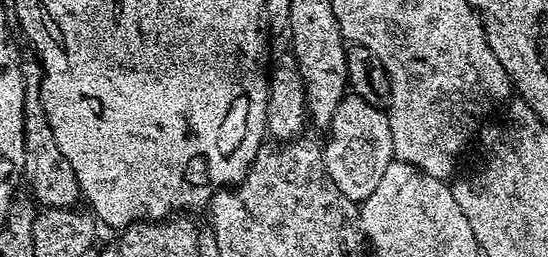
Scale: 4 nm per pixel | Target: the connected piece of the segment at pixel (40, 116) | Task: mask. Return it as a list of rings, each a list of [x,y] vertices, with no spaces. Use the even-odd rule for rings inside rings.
[[[27,91],[25,98],[24,126],[24,166],[22,174],[25,183],[30,183],[29,195],[42,208],[74,208],[77,200],[83,199],[80,182],[76,182],[76,170],[72,170],[68,158],[56,142],[52,134],[52,126],[48,126],[48,114],[44,114],[41,95],[37,91]]]

